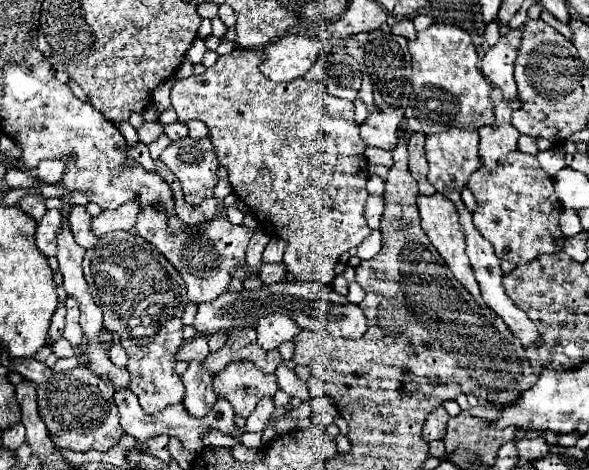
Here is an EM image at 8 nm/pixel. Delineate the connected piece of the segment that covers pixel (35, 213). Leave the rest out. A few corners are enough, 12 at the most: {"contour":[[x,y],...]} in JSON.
{"contour":[[43,195],[21,199],[19,207],[31,219],[45,215]]}

